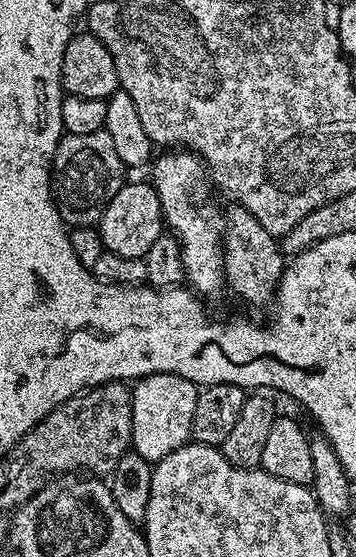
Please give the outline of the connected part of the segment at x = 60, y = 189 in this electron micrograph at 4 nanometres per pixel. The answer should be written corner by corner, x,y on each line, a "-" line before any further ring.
106,129
93,131
93,135
64,135
59,140
55,160
51,162
53,196
61,219
71,227
98,223
113,195
117,195
125,183
123,173
125,174
125,167
121,159
117,159
113,139
109,139

